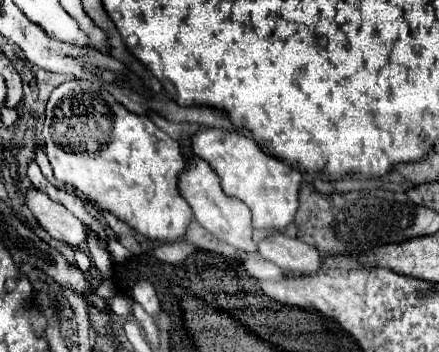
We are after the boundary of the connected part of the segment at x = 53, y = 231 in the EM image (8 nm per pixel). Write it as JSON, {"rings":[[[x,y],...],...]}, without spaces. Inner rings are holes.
{"rings":[[[29,189],[25,195],[27,207],[33,211],[39,225],[57,241],[65,241],[69,245],[79,245],[85,241],[83,223],[67,211],[61,203],[51,201],[39,189]]]}

